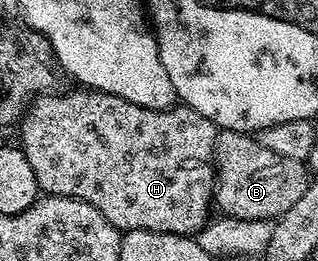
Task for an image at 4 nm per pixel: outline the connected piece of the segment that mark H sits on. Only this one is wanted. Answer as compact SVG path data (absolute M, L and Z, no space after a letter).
M77 89L81 91L69 91L66 95L58 93L46 93L30 102L26 106L20 120L21 140L19 146L21 152L27 157L31 169L35 173L35 181L38 188L46 195L62 195L79 201L87 201L87 205L95 205L111 225L115 225L118 231L172 231L174 235L196 236L197 232L211 219L209 214L215 203L215 141L219 128L203 113L195 113L195 109L184 105L174 105L163 109L147 109L143 105L135 105L131 101L123 101L123 97L115 97L106 91L94 91L92 89Z

